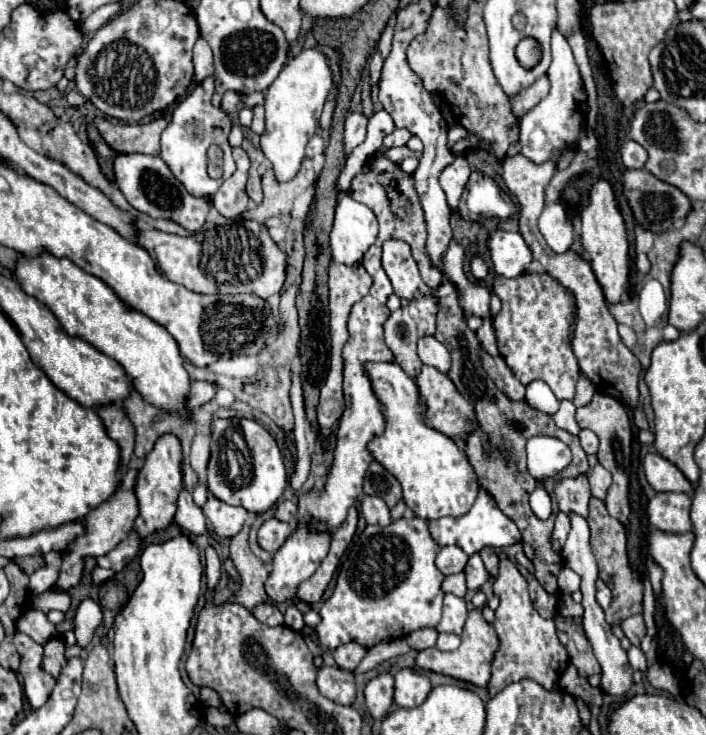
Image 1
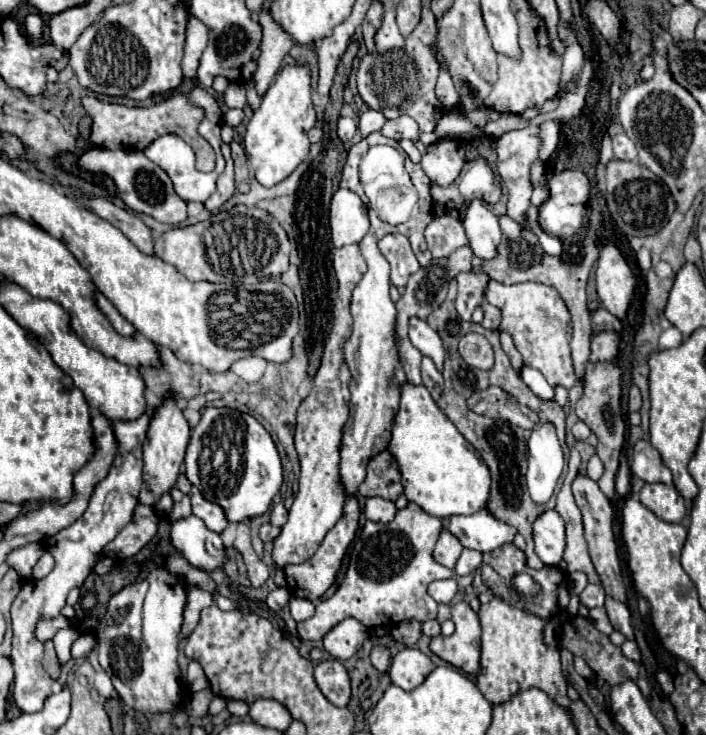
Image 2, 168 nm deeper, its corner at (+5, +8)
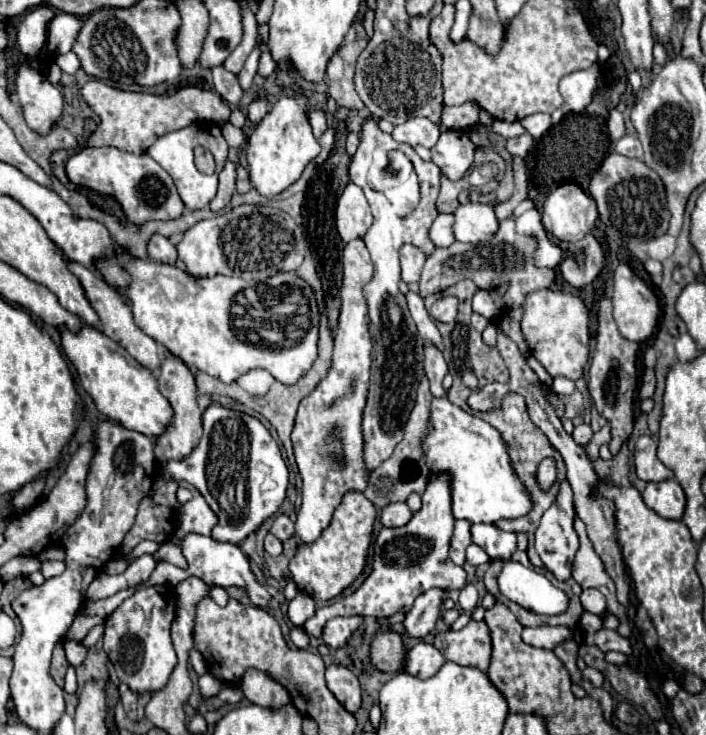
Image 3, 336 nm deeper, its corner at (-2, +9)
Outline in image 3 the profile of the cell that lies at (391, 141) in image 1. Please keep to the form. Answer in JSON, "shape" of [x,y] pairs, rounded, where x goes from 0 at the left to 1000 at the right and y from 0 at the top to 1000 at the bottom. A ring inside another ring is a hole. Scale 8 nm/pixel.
{"shape":[[[582,161],[574,169],[559,171],[557,177],[557,188],[562,193],[574,193],[579,199],[602,199],[602,201],[613,201],[622,190],[625,180],[622,180],[622,169],[610,166],[608,161]]]}

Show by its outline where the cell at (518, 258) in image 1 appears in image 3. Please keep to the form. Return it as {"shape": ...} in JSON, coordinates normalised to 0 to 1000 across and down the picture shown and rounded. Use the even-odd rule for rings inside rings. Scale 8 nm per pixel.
{"shape":[[[650,278],[642,297],[642,318],[647,329],[690,329],[690,324],[695,324],[704,313],[704,297],[695,278]]]}

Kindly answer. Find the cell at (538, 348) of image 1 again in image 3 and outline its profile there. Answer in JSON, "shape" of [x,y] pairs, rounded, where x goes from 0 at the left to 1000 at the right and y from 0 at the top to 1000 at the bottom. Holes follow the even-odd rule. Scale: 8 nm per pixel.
{"shape":[[[778,392],[746,400],[738,446],[752,482],[783,514],[800,512],[806,517],[817,517],[826,512],[834,493],[834,422],[823,403]]]}

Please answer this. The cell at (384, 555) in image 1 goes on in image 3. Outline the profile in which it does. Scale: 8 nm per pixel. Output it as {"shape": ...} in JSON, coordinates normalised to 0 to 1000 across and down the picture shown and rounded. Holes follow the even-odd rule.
{"shape":[[[613,642],[599,669],[599,691],[585,699],[579,713],[571,718],[542,718],[531,735],[528,778],[497,811],[446,830],[446,835],[429,849],[429,857],[446,868],[455,865],[463,844],[477,838],[557,838],[568,827],[579,830],[585,816],[610,803],[653,803],[659,792],[659,776],[636,759],[636,737],[642,729],[642,697],[639,697],[639,645]]]}

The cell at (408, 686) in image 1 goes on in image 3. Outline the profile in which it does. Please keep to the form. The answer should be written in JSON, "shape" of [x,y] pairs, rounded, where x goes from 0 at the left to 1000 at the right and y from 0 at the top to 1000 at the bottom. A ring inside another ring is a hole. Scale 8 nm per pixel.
{"shape":[[[591,873],[582,884],[579,884],[579,901],[576,901],[576,914],[588,917],[591,922],[610,922],[622,914],[622,909],[630,903],[633,898],[627,895],[627,890],[608,873]]]}

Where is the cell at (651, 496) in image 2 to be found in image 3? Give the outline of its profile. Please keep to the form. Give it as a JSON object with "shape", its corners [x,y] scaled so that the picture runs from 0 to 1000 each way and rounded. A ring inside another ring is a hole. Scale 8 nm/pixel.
{"shape":[[[956,653],[919,656],[911,669],[911,680],[936,705],[965,707],[970,697],[970,672],[967,672],[967,664]]]}

